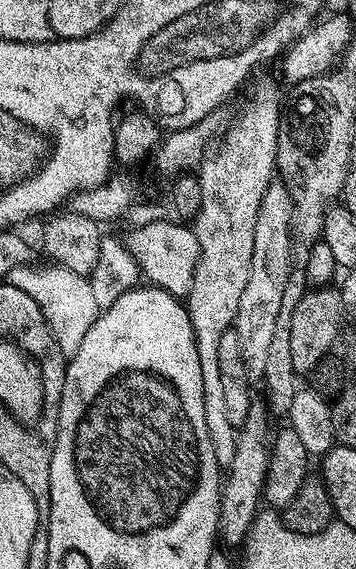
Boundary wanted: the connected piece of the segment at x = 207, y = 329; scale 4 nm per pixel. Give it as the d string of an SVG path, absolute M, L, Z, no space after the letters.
M262 84L250 96L250 101L238 112L238 120L230 124L230 129L221 137L222 149L207 155L197 173L204 202L200 214L193 220L192 227L198 239L198 269L194 271L192 295L185 301L186 313L190 316L196 346L200 354L200 375L204 378L204 423L208 426L208 438L212 438L212 454L216 454L219 469L229 470L232 458L236 458L238 434L228 418L224 399L224 386L220 383L220 366L216 357L220 347L220 337L231 331L240 306L240 294L248 286L248 270L252 266L252 250L256 242L256 214L260 214L260 202L264 202L264 190L276 178L278 163L278 130L280 112L274 101L272 85Z

